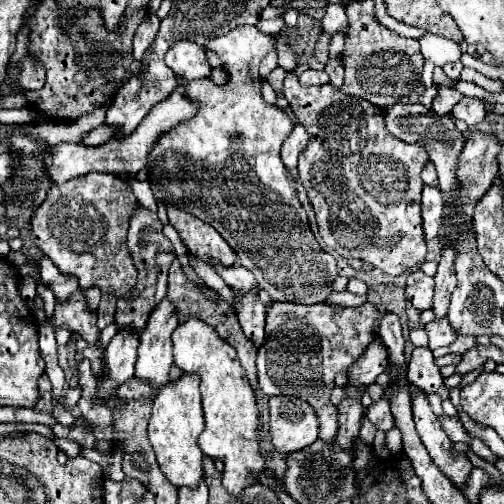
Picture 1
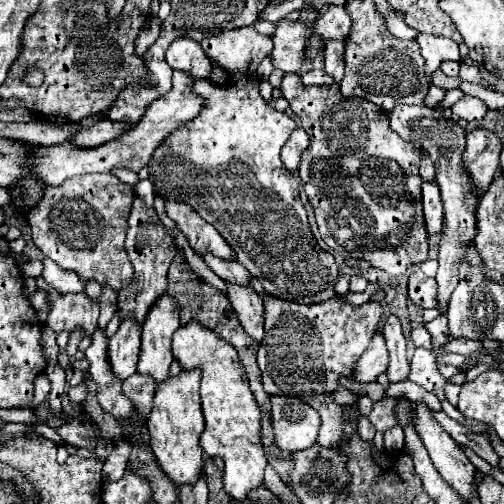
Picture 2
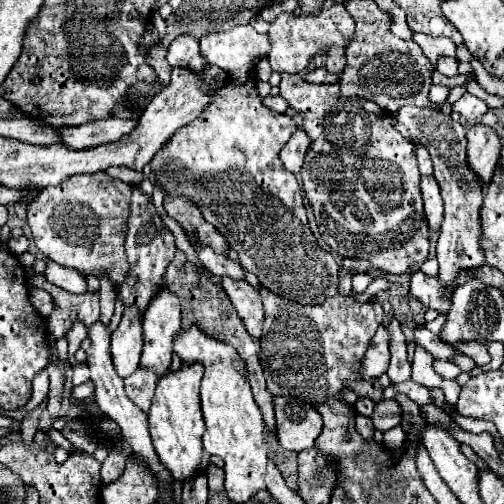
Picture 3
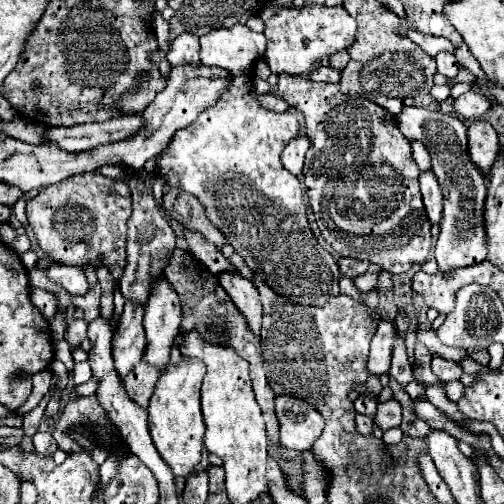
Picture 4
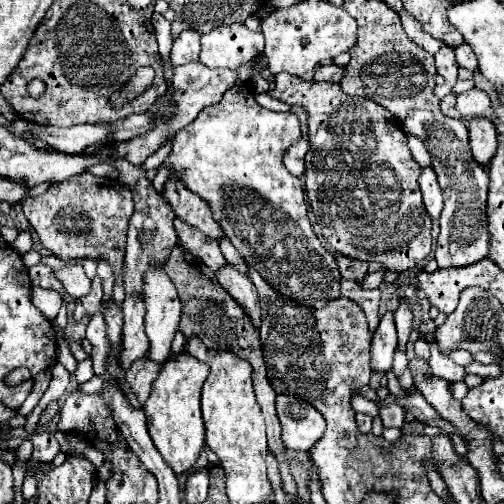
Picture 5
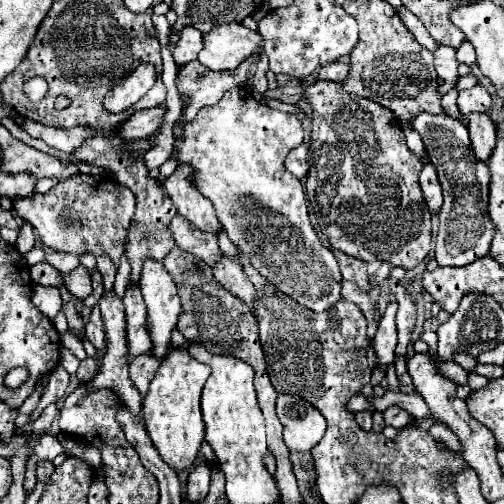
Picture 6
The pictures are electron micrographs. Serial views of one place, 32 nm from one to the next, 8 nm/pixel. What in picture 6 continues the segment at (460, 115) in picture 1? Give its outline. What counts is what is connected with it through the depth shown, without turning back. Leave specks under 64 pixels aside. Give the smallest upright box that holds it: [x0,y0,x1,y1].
[458,86,492,116]

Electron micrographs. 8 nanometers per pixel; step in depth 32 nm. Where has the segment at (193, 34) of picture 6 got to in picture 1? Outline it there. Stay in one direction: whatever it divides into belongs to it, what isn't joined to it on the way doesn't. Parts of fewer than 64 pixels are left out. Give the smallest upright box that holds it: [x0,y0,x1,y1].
[166,42,212,80]

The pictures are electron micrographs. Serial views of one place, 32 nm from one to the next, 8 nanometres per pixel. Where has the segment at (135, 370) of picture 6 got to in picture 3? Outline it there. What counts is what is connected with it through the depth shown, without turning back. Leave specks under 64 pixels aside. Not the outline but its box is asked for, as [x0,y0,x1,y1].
[124,368,158,412]

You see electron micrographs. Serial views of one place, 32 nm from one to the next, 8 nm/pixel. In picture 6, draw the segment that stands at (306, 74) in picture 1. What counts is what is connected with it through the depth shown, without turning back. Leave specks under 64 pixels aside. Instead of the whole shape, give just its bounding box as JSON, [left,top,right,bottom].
[316,64,350,82]

